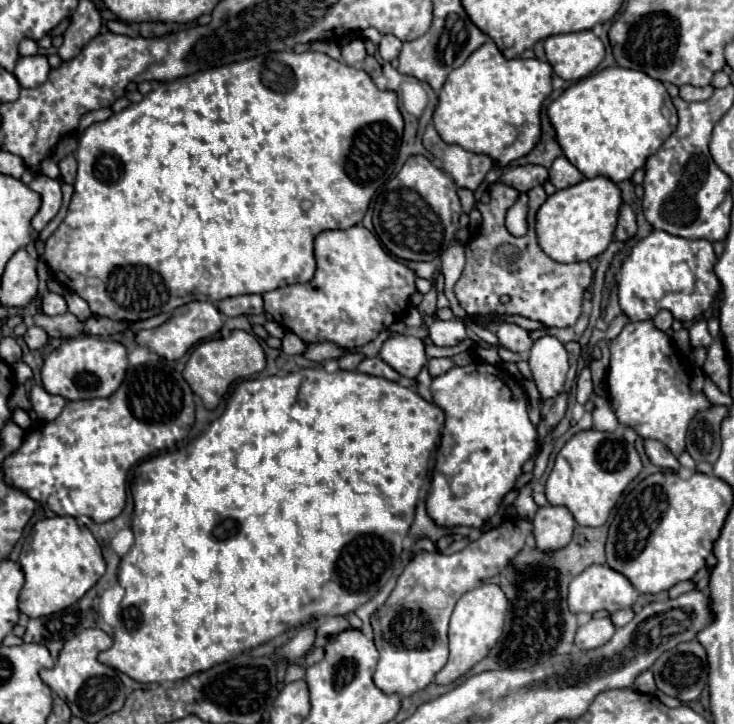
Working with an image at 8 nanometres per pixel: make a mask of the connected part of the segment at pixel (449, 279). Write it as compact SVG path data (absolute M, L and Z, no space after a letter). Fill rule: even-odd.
M452 243L452 247L442 255L442 273L444 273L444 295L450 301L450 309L454 311L454 317L464 317L464 309L460 309L456 297L454 297L454 283L460 279L460 273L464 269L464 245Z

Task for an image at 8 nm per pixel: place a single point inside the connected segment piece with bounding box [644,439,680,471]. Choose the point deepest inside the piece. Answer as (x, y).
(659, 454)

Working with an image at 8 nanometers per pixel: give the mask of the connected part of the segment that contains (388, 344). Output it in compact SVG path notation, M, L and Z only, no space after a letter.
M390 335L380 349L380 357L408 379L414 379L426 365L424 343L412 335Z

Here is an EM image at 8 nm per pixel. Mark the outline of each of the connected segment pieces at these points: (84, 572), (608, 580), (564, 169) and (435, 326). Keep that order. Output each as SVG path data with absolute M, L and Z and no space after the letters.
M50 517L32 527L18 565L24 573L18 607L28 617L44 617L74 605L104 575L106 563L94 535L74 517Z
M590 565L570 581L568 605L574 613L592 615L602 609L614 613L632 607L636 599L638 591L630 579L608 565Z
M558 157L550 167L550 183L556 189L572 187L572 185L580 183L582 179L584 179L584 175L566 157Z
M436 319L428 327L428 335L432 343L438 347L454 347L466 339L466 327L458 319L450 319L450 321Z

